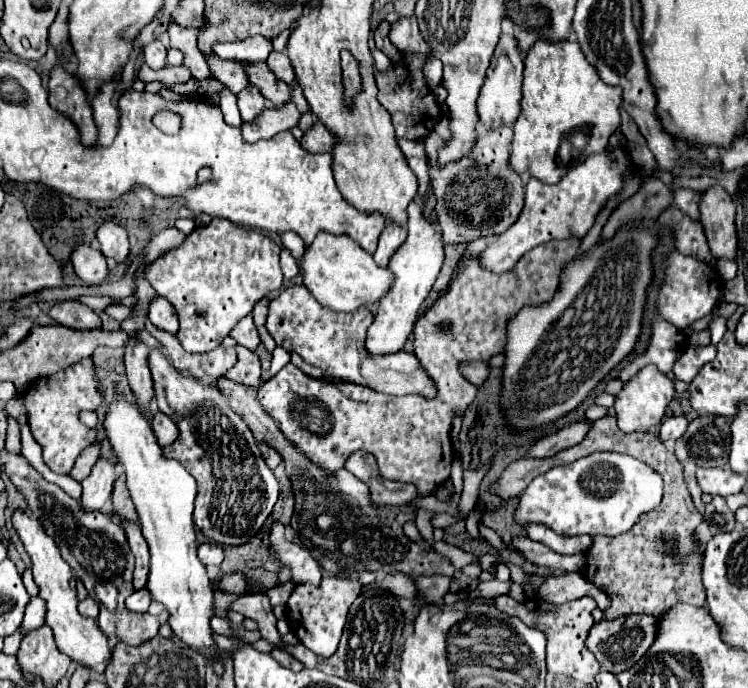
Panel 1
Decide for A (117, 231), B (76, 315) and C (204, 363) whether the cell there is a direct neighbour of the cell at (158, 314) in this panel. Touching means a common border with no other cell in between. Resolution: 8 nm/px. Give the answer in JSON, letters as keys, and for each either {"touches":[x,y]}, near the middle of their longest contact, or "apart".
{"A":"apart","B":"apart","C":{"touches":[160,328]}}

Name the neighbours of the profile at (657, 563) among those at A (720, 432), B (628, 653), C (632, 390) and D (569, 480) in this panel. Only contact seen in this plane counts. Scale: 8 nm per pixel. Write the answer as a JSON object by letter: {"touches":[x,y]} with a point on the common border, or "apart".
{"A":{"touches":[677,459]},"B":{"touches":[632,613]},"C":{"touches":[625,431]},"D":{"touches":[632,457]}}

